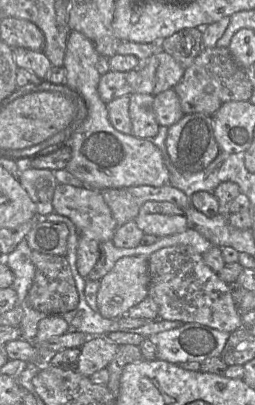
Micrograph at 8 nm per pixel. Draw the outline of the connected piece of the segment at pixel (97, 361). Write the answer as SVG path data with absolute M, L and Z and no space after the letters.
M105 336L89 337L80 348L77 371L84 376L106 368L115 357L119 345Z

